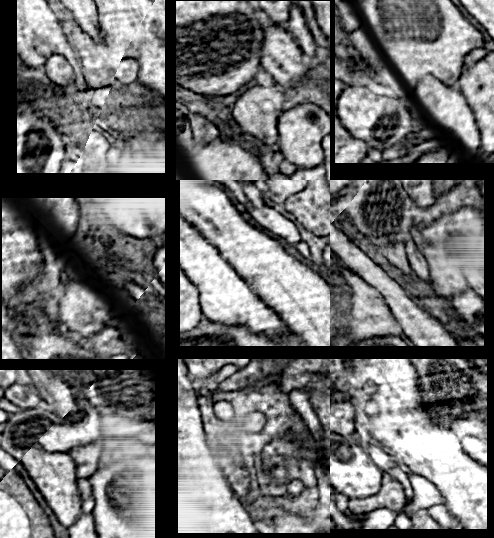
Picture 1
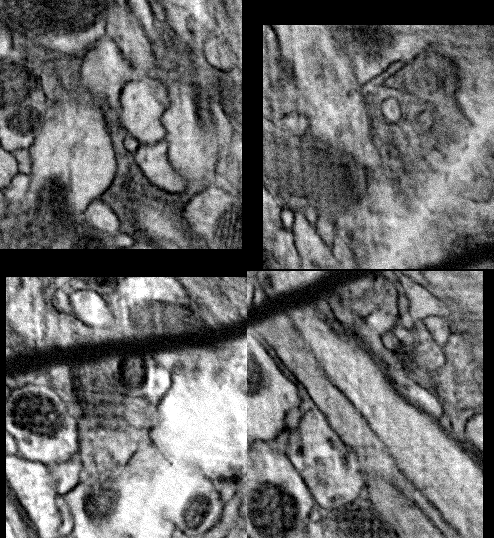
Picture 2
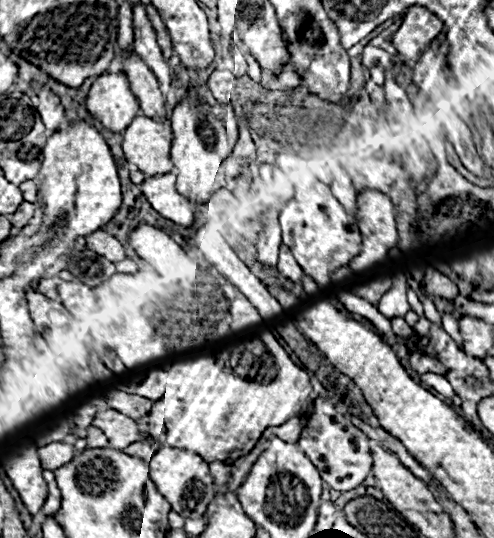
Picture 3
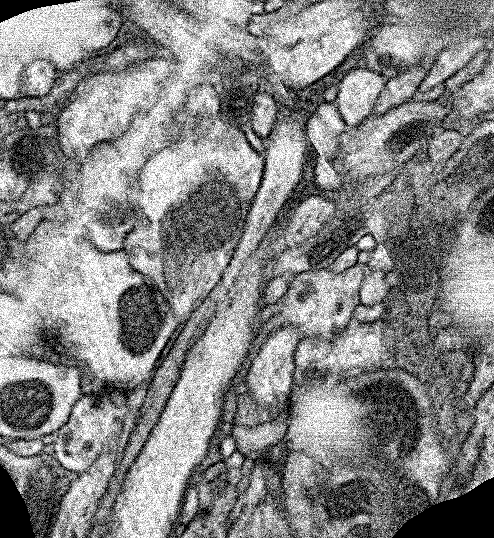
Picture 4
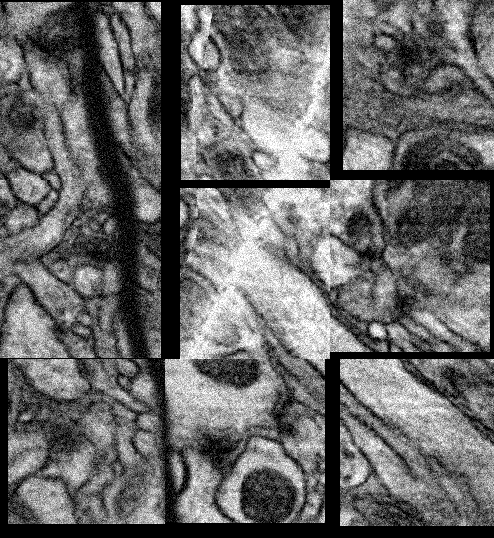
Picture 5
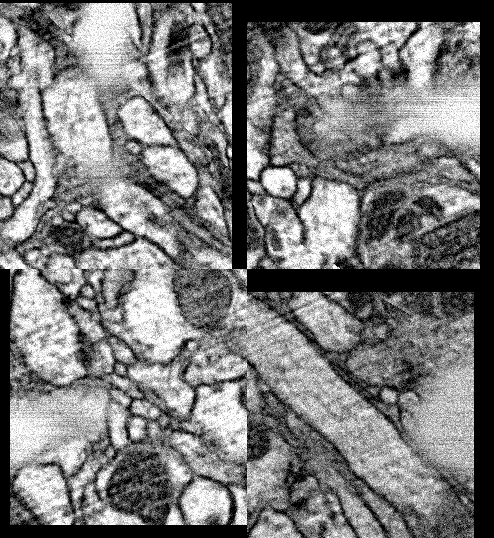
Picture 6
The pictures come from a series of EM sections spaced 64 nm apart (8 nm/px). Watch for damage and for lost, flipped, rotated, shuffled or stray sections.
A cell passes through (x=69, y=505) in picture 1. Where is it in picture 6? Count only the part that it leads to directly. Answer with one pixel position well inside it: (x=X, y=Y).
(x=43, y=489)

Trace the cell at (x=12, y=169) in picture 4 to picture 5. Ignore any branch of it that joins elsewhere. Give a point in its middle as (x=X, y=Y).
(x=73, y=459)

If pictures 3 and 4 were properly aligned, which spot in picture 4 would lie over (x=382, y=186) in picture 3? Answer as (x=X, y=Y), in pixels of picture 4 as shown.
(x=386, y=342)

